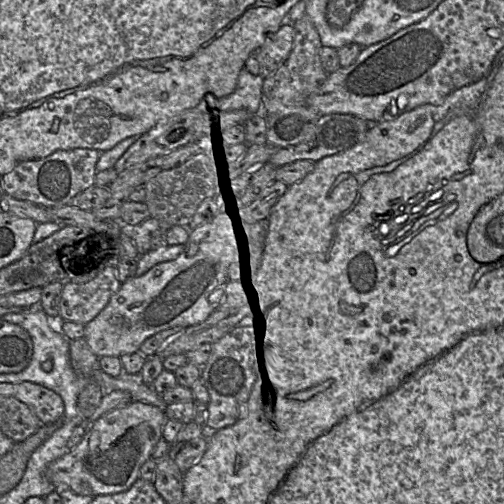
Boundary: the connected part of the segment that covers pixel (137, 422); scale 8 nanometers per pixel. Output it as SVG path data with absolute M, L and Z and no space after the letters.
M138 401L113 409L87 426L85 436L76 447L48 465L46 477L56 490L70 489L84 496L124 492L140 477L141 467L162 438L166 420L164 411Z

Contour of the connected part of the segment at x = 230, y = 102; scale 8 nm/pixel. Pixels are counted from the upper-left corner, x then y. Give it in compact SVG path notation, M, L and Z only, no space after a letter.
M243 68L239 74L236 88L231 95L228 97L208 97L195 109L202 112L243 108L253 115L261 113L263 83L264 77L253 75Z

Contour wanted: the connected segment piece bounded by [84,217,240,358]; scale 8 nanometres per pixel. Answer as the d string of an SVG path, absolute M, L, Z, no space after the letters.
M212 217L189 233L182 252L173 260L160 263L139 277L130 277L110 298L105 308L84 326L84 339L98 357L121 357L139 351L147 338L170 328L187 328L203 322L213 312L209 295L220 284L220 274L229 269L237 252L240 224L226 224Z

